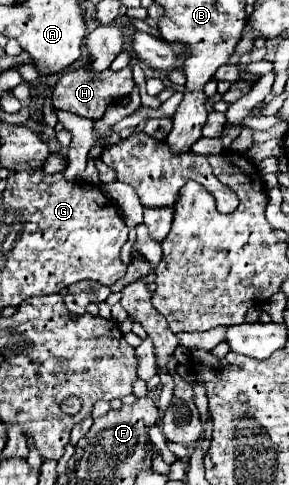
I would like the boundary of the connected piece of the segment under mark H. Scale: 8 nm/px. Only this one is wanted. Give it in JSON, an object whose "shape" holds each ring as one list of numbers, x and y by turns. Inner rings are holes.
{"shape":[[88,62,88,64,80,66,80,68,64,72,60,76,60,80,54,86,54,108,96,120,96,118,102,118,104,110,110,104,126,98,132,88,134,88,134,78,132,78,130,68,122,68,122,70,106,68,104,72,94,72,92,64]]}

